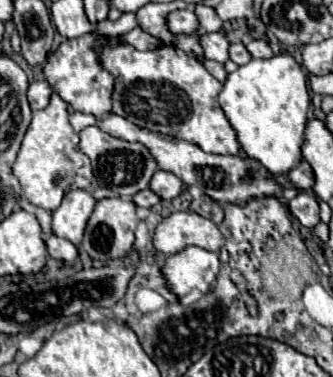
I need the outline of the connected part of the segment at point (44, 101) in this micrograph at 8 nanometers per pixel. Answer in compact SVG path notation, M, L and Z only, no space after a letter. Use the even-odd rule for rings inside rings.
M48 81L30 83L30 87L28 87L28 103L30 103L32 111L44 109L48 105L48 101L50 101L50 95L52 95L52 87L48 85Z

